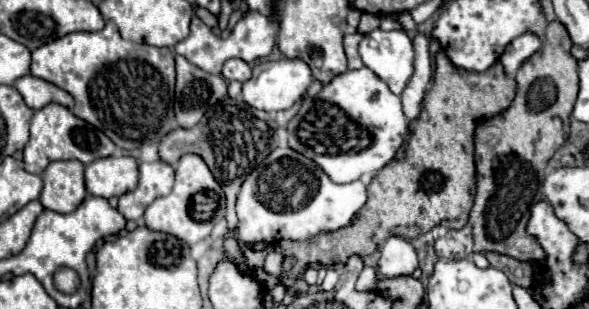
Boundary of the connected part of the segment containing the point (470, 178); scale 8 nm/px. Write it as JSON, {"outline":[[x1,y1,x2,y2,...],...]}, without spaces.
{"outline":[[440,50,436,54,436,74,434,84,424,96,420,114,416,120,412,120,412,130,408,142,398,150,398,156,384,166,368,184,368,200,358,210,352,224,338,232,318,234,304,242,280,242,278,250,284,256,292,256,296,264,292,266,288,274,288,282,294,284,296,278,304,274,308,266,334,266,344,264,352,254,356,256,368,256,376,252,376,248,388,238,388,236,400,236,406,240,414,240,422,232,428,232,430,228,438,226,442,221,448,222,448,228,456,230,462,228,468,222,468,214,472,210,474,202,474,190,476,190,476,168,474,168,474,130,476,124,484,118,490,118,494,114,500,114,510,106,510,102,516,96,516,82,504,74,504,68,500,62,496,62,486,72,466,72,456,66,452,66,450,58]]}

